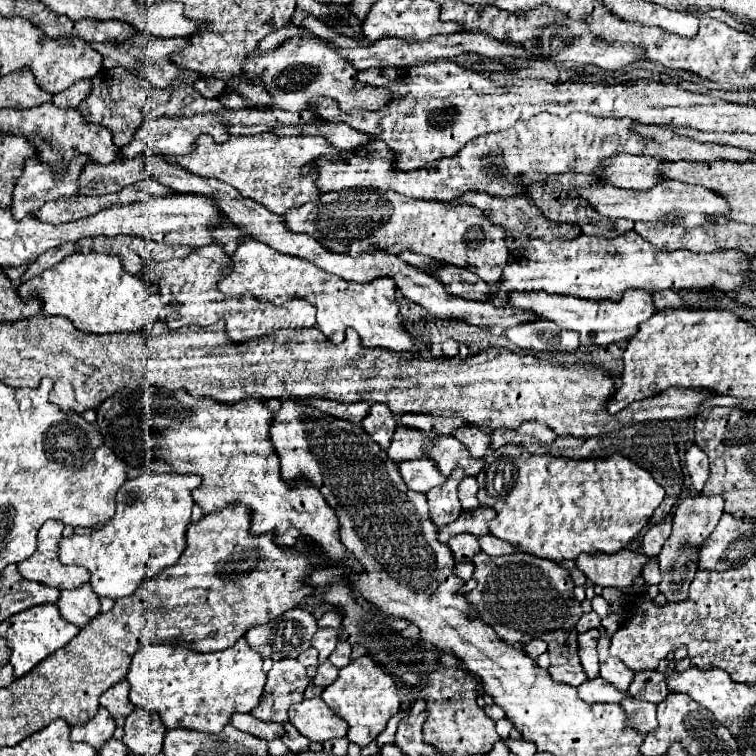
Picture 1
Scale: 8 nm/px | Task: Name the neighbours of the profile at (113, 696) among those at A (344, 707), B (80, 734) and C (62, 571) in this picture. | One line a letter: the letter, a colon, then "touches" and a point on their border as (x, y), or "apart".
A: apart
B: touches (110, 714)
C: apart

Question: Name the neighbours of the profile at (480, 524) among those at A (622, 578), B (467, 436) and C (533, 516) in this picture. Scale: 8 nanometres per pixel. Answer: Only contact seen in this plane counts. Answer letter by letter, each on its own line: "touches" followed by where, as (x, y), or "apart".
A: apart
B: apart
C: touches (493, 516)

